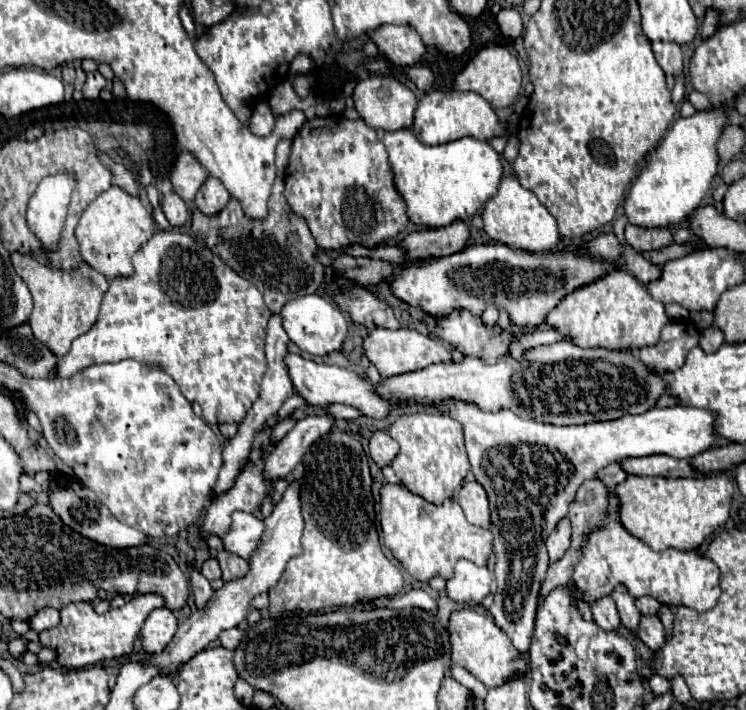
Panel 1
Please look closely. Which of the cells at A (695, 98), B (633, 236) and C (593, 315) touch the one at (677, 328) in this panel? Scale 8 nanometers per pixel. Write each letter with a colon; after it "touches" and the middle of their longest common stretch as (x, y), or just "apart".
A: apart
B: apart
C: touches (657, 341)

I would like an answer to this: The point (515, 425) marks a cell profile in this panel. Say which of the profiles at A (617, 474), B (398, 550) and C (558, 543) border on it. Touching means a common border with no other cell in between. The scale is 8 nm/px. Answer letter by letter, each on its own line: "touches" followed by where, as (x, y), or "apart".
A: touches (606, 465)
B: touches (492, 540)
C: touches (548, 536)

